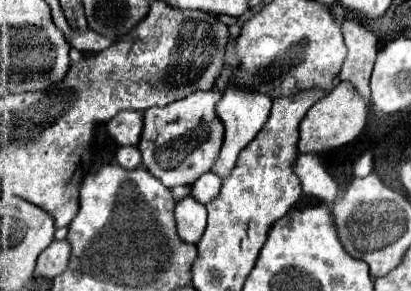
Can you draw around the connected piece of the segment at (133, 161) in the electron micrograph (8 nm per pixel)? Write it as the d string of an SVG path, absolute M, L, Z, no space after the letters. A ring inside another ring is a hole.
M120 147L118 153L116 153L116 161L124 169L136 169L142 163L138 147Z

